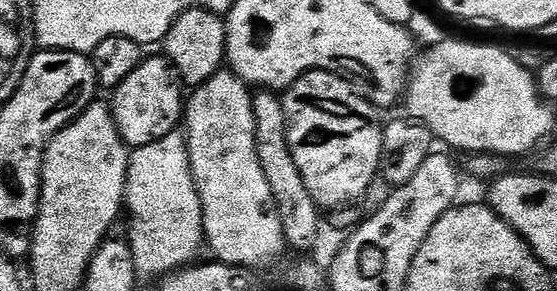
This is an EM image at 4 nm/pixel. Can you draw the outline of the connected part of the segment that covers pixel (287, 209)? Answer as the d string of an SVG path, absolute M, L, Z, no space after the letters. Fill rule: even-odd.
M259 92L252 97L255 113L255 139L257 140L257 160L261 164L261 172L265 172L265 180L269 180L269 188L273 188L273 200L277 200L277 212L281 216L281 228L285 232L288 247L295 250L315 250L318 228L323 223L321 207L309 196L309 188L305 188L305 180L301 180L301 172L297 172L297 160L293 160L293 152L287 139L287 121L283 99L275 92Z

